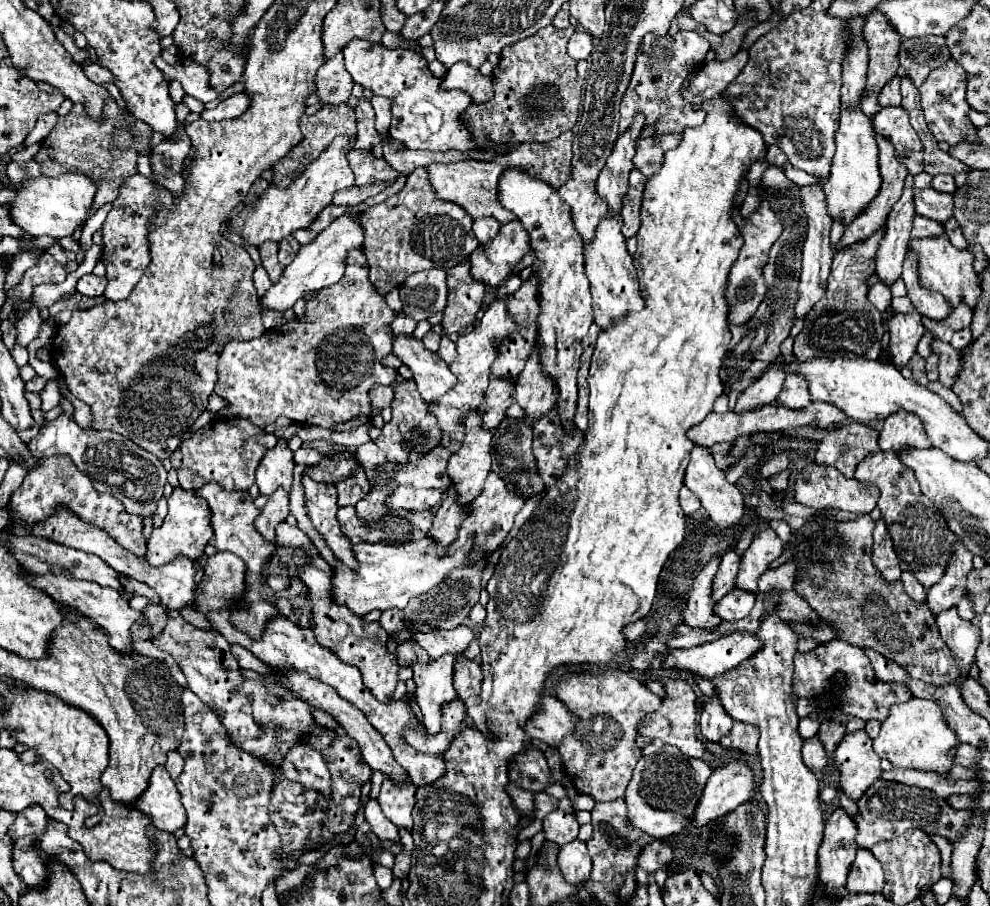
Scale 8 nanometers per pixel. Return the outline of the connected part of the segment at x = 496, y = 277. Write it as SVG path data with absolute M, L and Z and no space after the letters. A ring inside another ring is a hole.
M518 221L504 223L492 241L478 245L478 249L470 255L472 277L490 287L498 287L508 279L512 267L528 251L530 239L526 239L522 225L518 225Z

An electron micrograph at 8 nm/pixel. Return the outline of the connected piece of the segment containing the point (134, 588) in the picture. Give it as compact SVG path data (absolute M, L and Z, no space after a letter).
M120 575L120 583L122 583L122 587L124 587L124 591L128 595L142 595L142 597L150 599L150 603L154 603L154 605L160 603L158 593L154 593L154 589L150 589L148 585L142 585L142 583L138 583L138 581L130 579L130 577L124 577L124 575Z

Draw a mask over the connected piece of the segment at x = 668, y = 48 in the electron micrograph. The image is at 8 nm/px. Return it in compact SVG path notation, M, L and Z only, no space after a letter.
M692 31L666 35L666 37L654 37L646 35L642 41L642 49L638 51L638 61L632 73L632 81L624 93L622 105L620 105L620 131L628 129L632 117L636 111L642 111L646 115L646 125L656 123L656 135L662 133L682 133L686 127L698 127L704 123L704 113L694 113L694 109L682 99L680 89L684 79L704 61L706 53L710 49L710 43L704 41L704 37L694 35Z

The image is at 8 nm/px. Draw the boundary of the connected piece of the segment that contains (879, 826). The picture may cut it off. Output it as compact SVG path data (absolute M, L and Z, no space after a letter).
M874 781L870 789L858 799L858 815L854 817L858 835L856 843L862 849L872 849L880 841L888 841L892 837L902 835L906 829L922 829L924 833L936 833L954 841L960 831L966 829L966 821L970 811L956 811L946 805L942 797L936 797L928 789L908 787L894 781Z

